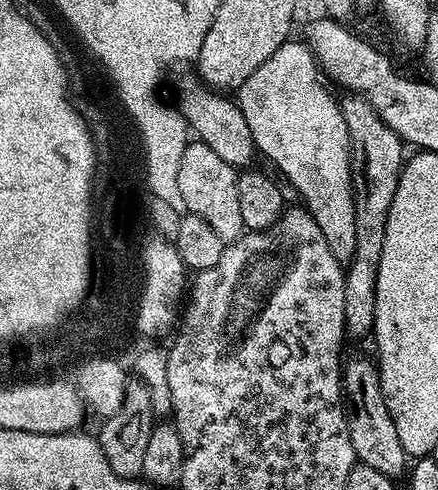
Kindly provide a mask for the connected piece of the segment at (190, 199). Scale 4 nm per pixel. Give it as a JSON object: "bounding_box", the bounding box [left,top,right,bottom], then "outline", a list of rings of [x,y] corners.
{"bounding_box":[177,142,245,242],"outline":[[[191,142],[188,143],[185,154],[181,154],[181,170],[177,170],[177,187],[181,190],[181,202],[185,202],[190,215],[205,218],[205,222],[209,222],[209,226],[213,226],[217,238],[221,238],[224,242],[238,240],[245,231],[241,222],[241,205],[237,199],[238,181],[237,169],[229,166],[229,162],[224,162],[209,146]]]}

